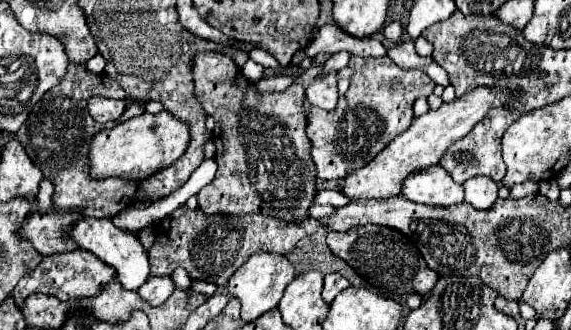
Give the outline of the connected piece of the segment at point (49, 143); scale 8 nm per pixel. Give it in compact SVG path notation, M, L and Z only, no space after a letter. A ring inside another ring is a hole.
M68 65L64 79L56 87L52 87L48 93L42 95L34 111L28 115L28 119L16 133L16 137L26 147L26 153L34 161L34 165L44 169L44 175L50 177L52 183L56 185L52 201L58 209L78 207L84 213L84 217L110 219L134 203L132 197L138 185L132 185L128 179L122 179L122 177L94 179L90 175L88 151L90 151L92 137L112 127L112 123L106 123L106 125L96 123L90 117L86 101L92 95L110 97L110 99L126 99L124 89L108 75L90 73L84 65Z

